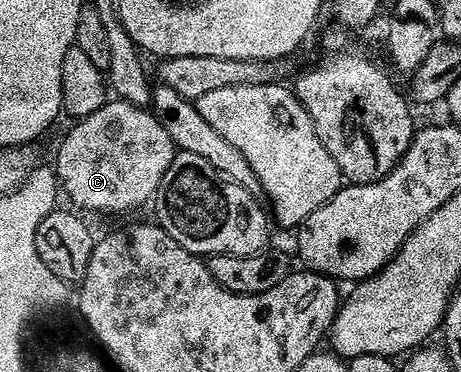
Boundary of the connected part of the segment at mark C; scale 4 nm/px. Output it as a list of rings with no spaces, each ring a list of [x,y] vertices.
[[[109,100],[103,108],[99,108],[99,112],[95,112],[95,116],[80,119],[74,126],[77,127],[62,140],[61,147],[57,150],[55,169],[64,197],[66,194],[78,211],[90,210],[93,214],[129,214],[148,202],[150,205],[156,199],[163,184],[163,176],[167,176],[167,168],[171,168],[179,152],[171,136],[167,136],[167,128],[163,128],[156,114],[120,100]]]

